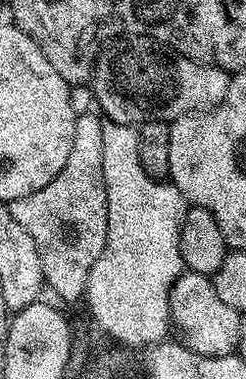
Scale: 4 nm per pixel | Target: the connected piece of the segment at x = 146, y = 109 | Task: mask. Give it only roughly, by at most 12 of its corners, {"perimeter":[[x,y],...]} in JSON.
{"perimeter":[[146,36],[89,81],[110,123],[210,112],[229,76]]}

